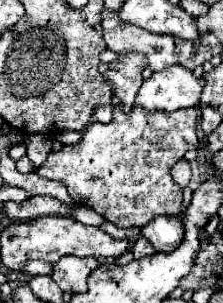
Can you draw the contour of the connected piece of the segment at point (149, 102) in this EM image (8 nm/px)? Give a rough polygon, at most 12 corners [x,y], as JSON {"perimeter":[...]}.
{"perimeter":[[171,66],[143,82],[147,112],[197,106],[203,78]]}

